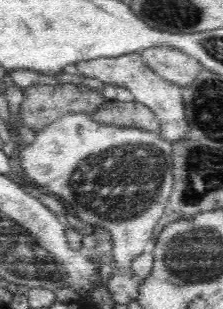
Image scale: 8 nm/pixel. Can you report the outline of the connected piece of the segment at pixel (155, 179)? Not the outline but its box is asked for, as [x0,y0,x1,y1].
[17,112,174,269]

